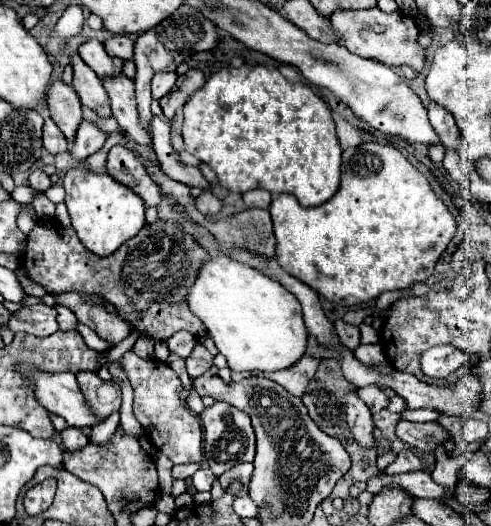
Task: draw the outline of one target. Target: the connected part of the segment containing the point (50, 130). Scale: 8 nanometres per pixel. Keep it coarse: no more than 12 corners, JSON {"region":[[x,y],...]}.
{"region":[[46,117],[44,149],[52,155],[68,149],[58,125]]}

